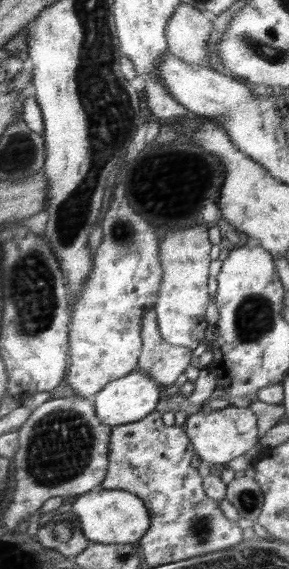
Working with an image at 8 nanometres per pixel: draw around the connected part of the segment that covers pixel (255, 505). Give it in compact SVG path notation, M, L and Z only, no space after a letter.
M234 478L227 485L225 498L236 507L240 518L257 522L263 504L263 491L254 478Z

